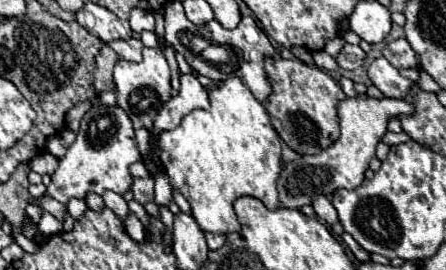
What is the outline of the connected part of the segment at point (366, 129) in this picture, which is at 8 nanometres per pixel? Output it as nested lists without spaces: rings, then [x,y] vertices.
[[[362,95],[358,99],[342,101],[338,107],[338,113],[342,119],[340,139],[332,143],[330,147],[322,149],[318,155],[302,155],[300,159],[286,163],[286,167],[280,171],[278,195],[280,195],[282,207],[302,209],[304,205],[312,205],[318,193],[330,195],[336,189],[356,189],[362,183],[364,171],[368,169],[368,163],[376,153],[376,145],[386,133],[388,119],[398,115],[412,115],[414,107],[402,99],[378,101],[368,95]]]

